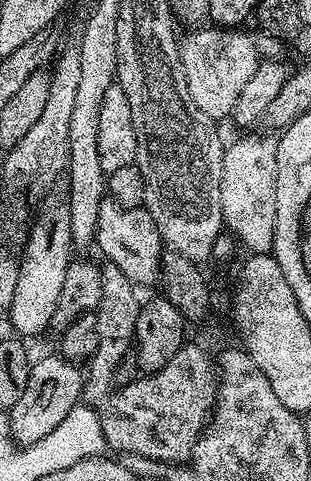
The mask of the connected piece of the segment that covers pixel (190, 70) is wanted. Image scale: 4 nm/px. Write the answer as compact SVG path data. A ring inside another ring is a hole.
M211 25L196 30L192 39L182 40L179 62L187 86L187 98L197 109L201 109L201 113L205 113L205 117L226 120L237 105L237 97L241 97L241 88L259 68L261 56L256 40L243 33L239 29L220 29Z

